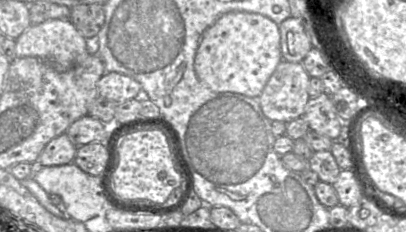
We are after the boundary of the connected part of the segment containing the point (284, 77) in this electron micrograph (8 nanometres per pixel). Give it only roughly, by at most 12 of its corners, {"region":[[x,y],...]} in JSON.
{"region":[[282,59],[258,97],[285,123],[310,99],[302,63]]}

